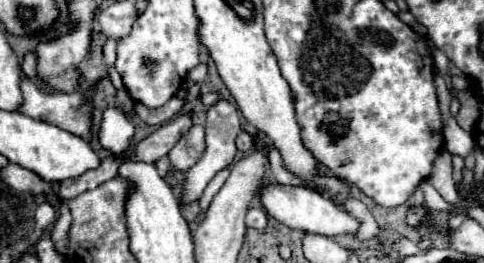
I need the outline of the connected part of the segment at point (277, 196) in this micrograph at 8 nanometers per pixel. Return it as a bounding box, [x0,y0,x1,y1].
[259,185,359,237]

